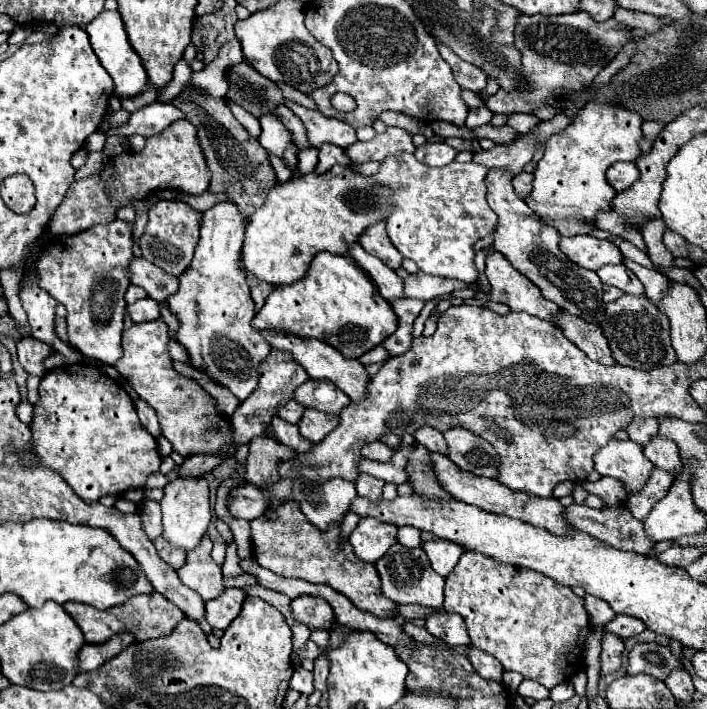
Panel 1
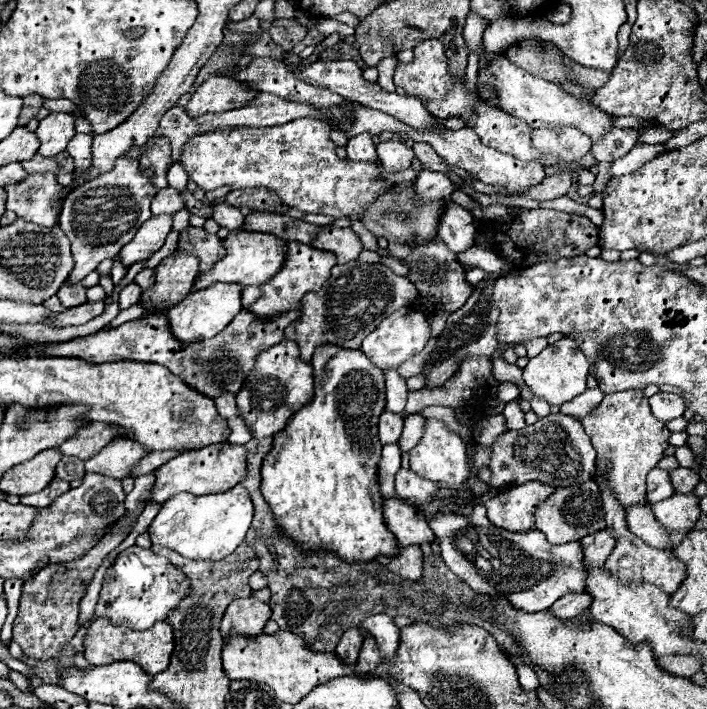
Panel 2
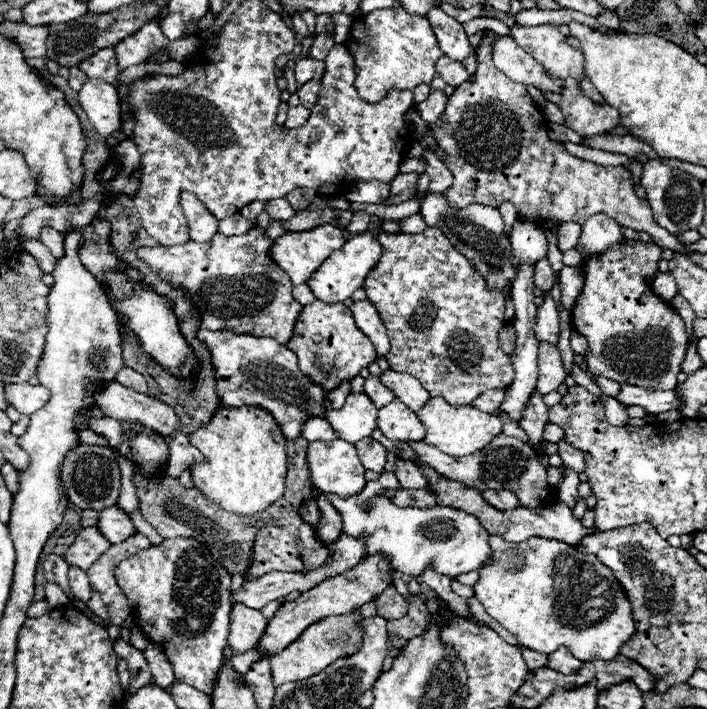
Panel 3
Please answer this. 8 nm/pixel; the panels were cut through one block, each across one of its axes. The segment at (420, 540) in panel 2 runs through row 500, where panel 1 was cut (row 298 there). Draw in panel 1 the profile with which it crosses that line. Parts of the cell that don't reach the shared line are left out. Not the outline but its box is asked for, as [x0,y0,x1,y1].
[350,244,404,302]

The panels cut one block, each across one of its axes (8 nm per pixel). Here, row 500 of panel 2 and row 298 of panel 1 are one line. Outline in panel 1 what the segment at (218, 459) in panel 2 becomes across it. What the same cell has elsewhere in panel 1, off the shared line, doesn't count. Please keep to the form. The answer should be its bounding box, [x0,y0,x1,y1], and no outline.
[130,258,178,304]

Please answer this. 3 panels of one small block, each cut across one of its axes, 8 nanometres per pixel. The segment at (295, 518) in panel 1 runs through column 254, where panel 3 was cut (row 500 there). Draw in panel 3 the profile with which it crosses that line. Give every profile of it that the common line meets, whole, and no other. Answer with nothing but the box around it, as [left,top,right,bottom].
[410,434,558,508]

